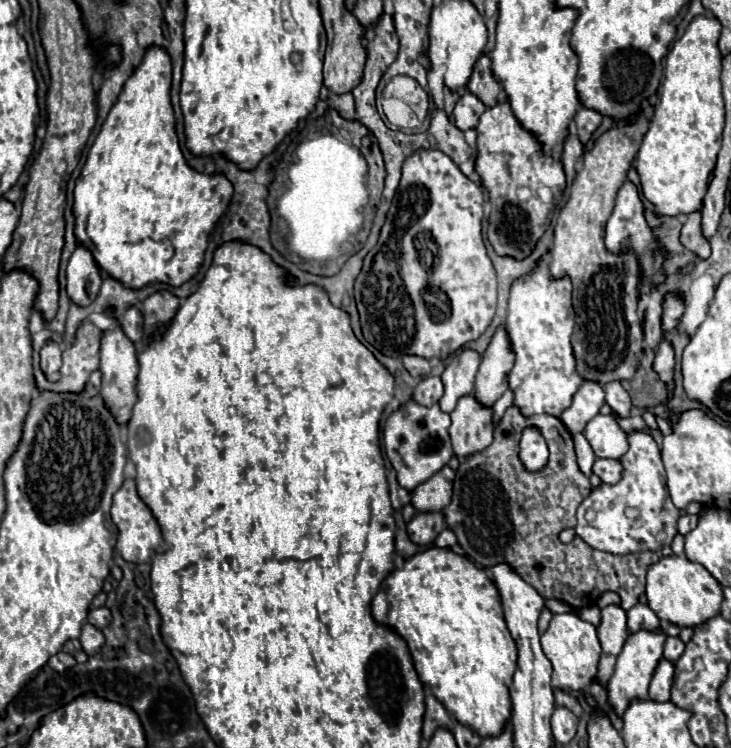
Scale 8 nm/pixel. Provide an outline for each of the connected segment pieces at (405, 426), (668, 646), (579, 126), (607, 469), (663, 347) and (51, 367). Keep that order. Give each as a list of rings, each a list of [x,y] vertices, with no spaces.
[[[408,400],[400,410],[396,410],[384,426],[384,450],[398,474],[398,482],[406,490],[414,490],[432,474],[436,474],[442,466],[446,466],[454,454],[450,444],[450,416],[440,410],[438,404],[420,406],[414,400]]]
[[[668,636],[664,642],[664,658],[670,662],[676,662],[684,652],[684,642],[680,638],[672,638]]]
[[[582,108],[576,118],[574,118],[574,124],[576,124],[576,134],[578,134],[578,140],[586,146],[588,140],[592,138],[592,134],[596,132],[596,128],[600,126],[602,122],[602,116],[594,110],[588,110],[588,108]]]
[[[598,458],[596,462],[594,462],[594,468],[592,468],[598,476],[600,476],[600,480],[604,482],[604,484],[616,484],[618,480],[620,480],[620,476],[622,476],[622,464],[618,462],[618,460],[606,460],[606,458]]]
[[[664,340],[658,348],[656,360],[654,360],[654,370],[658,372],[658,376],[668,384],[668,388],[674,386],[672,374],[674,374],[674,350],[672,344],[668,340]]]
[[[50,342],[40,350],[40,368],[46,376],[46,380],[56,382],[60,378],[60,364],[62,364],[62,350],[58,344]]]

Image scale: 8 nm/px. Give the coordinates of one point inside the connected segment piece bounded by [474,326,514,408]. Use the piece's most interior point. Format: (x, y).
(492, 379)

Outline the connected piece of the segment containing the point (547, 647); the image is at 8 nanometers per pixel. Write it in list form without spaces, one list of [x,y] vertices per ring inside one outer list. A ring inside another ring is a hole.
[[[554,614],[548,630],[542,634],[540,644],[544,648],[546,658],[552,662],[552,686],[560,690],[586,690],[592,682],[598,660],[600,660],[600,642],[596,636],[596,628],[584,622],[576,614]]]

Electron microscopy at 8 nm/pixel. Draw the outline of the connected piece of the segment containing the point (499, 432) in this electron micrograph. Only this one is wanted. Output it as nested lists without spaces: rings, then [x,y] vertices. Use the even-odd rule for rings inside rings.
[[[510,406],[504,418],[500,420],[500,424],[494,428],[494,442],[482,452],[476,452],[460,462],[460,468],[454,478],[452,502],[442,512],[446,518],[446,526],[456,534],[458,544],[466,552],[468,560],[472,560],[476,566],[494,566],[494,564],[504,562],[514,572],[518,572],[522,580],[526,580],[532,588],[536,588],[544,600],[554,598],[572,608],[594,606],[596,600],[604,592],[612,590],[620,594],[622,608],[630,610],[638,602],[640,594],[644,594],[648,566],[658,562],[660,556],[656,552],[636,552],[636,554],[616,556],[610,552],[600,552],[600,550],[590,548],[588,544],[584,544],[584,540],[580,540],[580,536],[576,536],[570,544],[560,542],[558,534],[566,528],[576,526],[576,508],[580,506],[584,496],[588,496],[590,490],[592,486],[590,486],[588,476],[582,474],[576,464],[574,442],[572,442],[572,434],[568,432],[568,428],[556,416],[540,414],[540,416],[524,418],[518,412],[518,408]],[[526,426],[538,426],[542,430],[542,436],[548,442],[550,460],[546,468],[540,472],[524,470],[518,458],[518,442]]]

